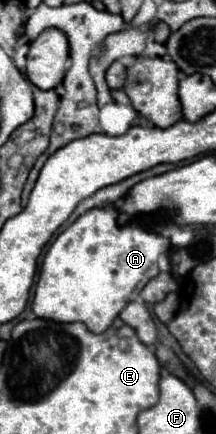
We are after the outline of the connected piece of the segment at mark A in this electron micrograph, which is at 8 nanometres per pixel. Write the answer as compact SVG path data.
M110 205L108 209L92 209L84 213L76 223L72 223L66 231L62 231L53 240L48 253L44 255L40 277L34 291L32 311L40 319L56 321L56 323L84 323L92 333L104 333L118 313L128 305L132 299L138 299L142 287L156 277L158 271L158 257L168 253L170 241L154 231L150 231L150 219L138 219L124 227L116 225L116 207Z

